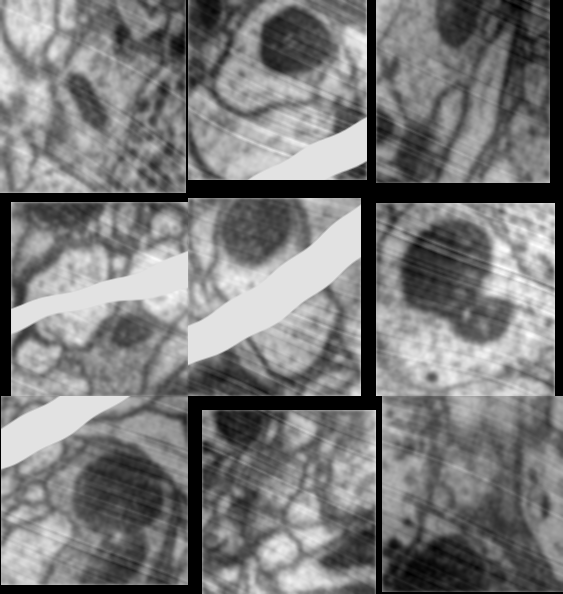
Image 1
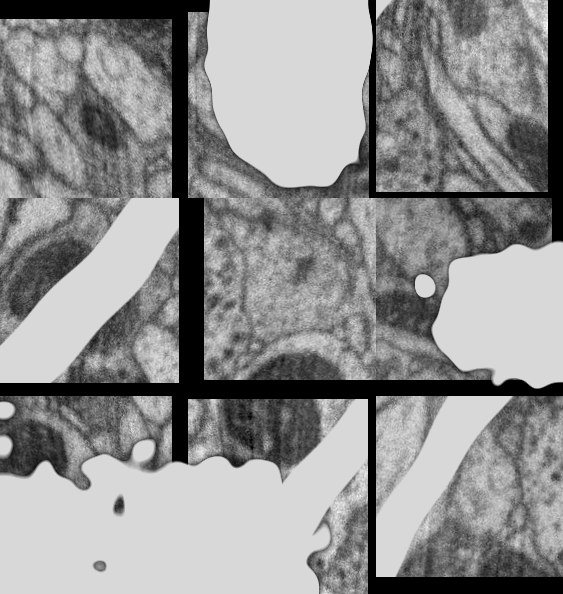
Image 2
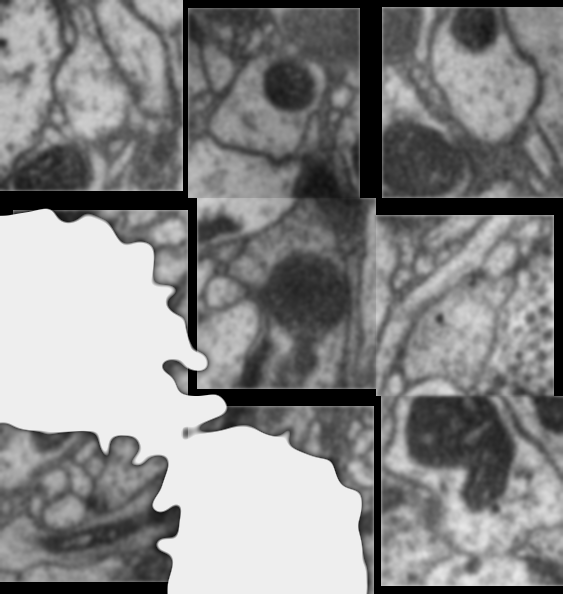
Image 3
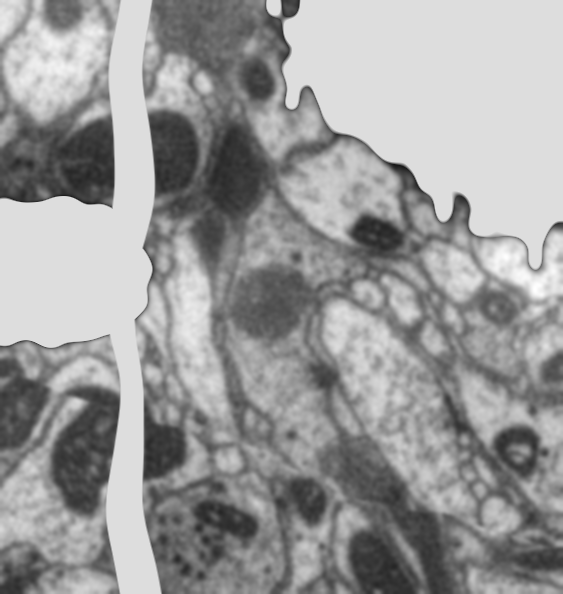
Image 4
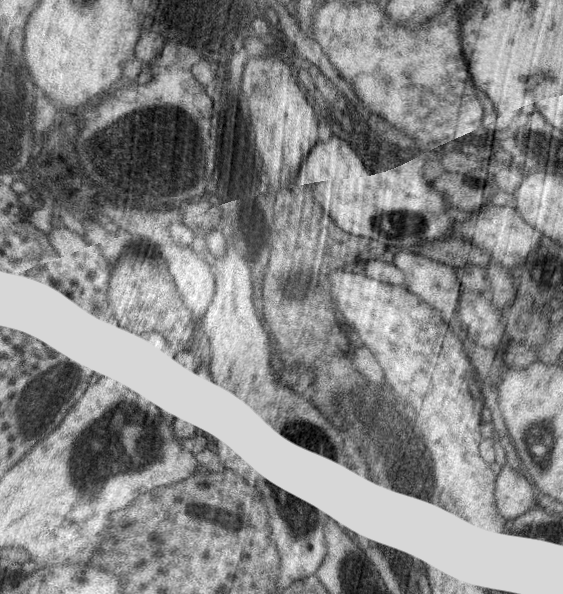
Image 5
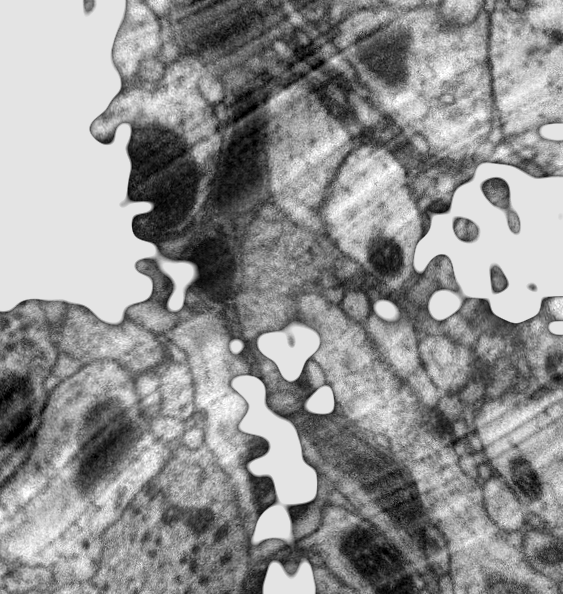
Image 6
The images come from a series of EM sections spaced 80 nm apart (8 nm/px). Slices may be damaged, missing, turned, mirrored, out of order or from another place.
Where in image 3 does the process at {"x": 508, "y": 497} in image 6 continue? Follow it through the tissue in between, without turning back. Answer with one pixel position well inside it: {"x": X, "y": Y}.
{"x": 69, "y": 511}

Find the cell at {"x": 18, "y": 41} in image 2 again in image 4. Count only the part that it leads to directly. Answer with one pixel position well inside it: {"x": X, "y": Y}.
{"x": 453, "y": 273}

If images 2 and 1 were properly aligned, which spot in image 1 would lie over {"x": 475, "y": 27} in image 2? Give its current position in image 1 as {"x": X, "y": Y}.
{"x": 447, "y": 28}

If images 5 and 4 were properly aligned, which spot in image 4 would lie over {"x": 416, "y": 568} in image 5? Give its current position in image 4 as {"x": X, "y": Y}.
{"x": 449, "y": 554}

